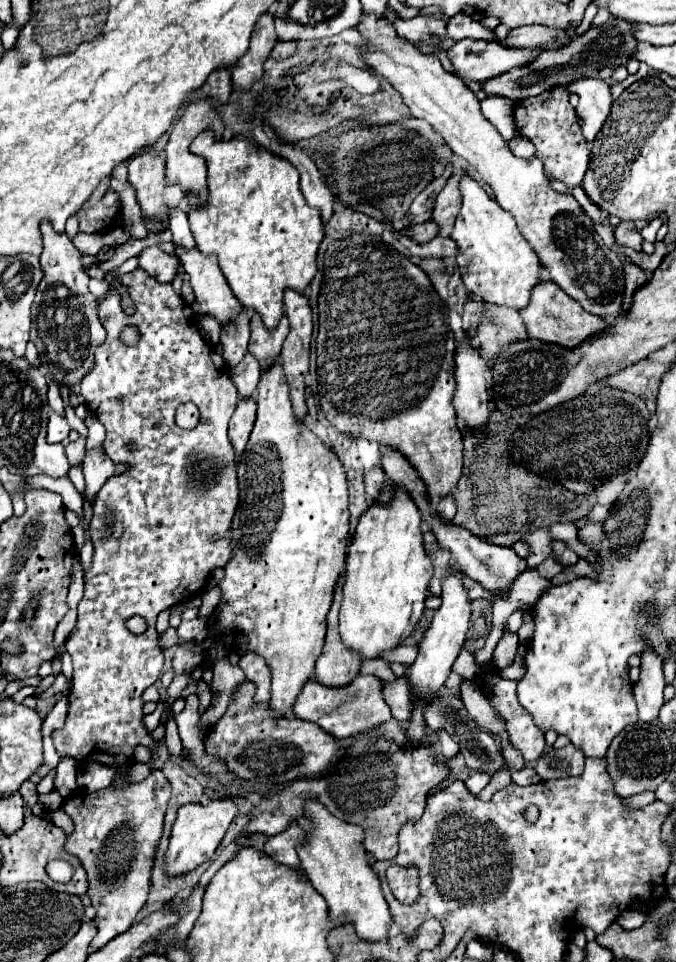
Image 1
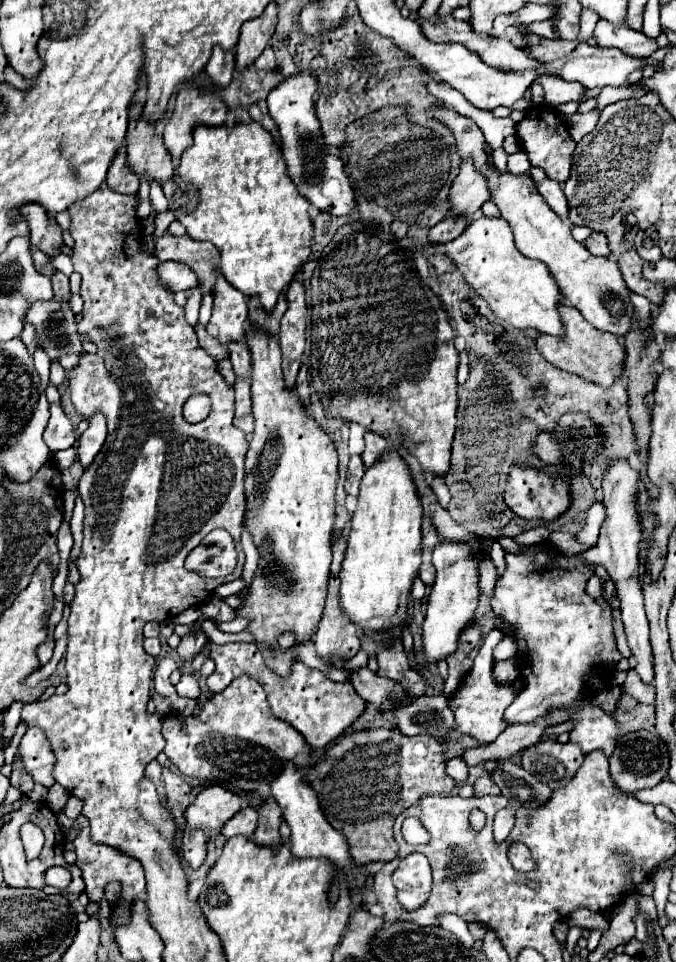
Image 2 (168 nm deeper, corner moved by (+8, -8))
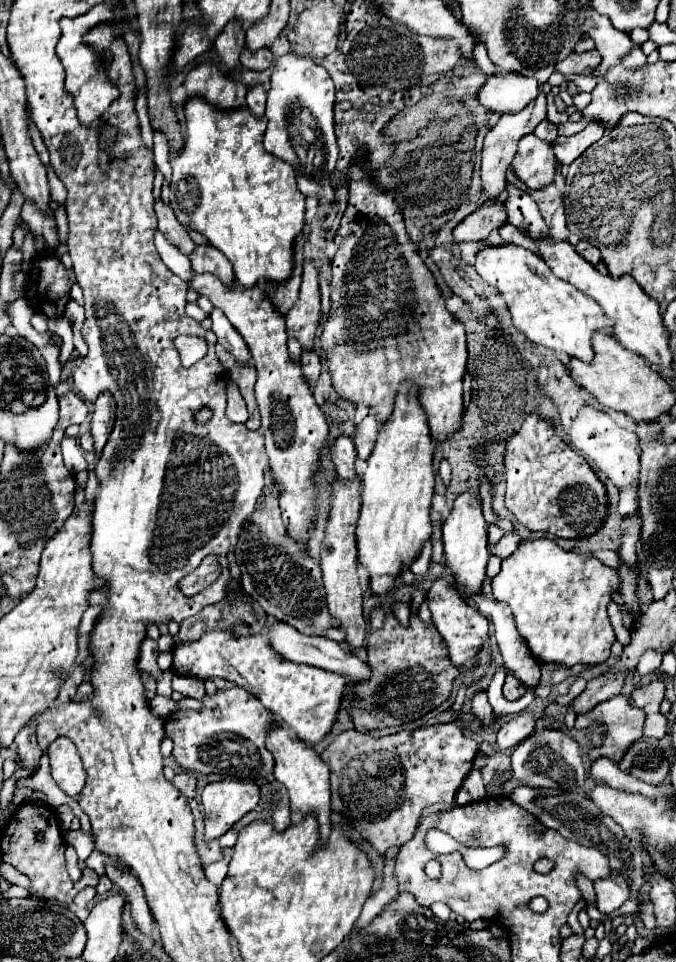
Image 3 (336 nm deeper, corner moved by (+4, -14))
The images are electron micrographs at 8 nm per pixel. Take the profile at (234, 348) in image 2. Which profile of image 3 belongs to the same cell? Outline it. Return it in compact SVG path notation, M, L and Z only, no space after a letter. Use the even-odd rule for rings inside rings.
M213 310L211 312L211 320L213 320L213 332L217 334L217 340L219 344L231 352L235 356L237 362L249 362L251 360L251 354L249 354L249 348L247 344L243 342L243 338L237 334L237 330L231 326L231 322L227 322L227 316L221 312L221 310Z

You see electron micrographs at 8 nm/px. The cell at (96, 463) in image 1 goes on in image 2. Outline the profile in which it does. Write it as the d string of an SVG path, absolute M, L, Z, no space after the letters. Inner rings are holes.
M95 414L89 420L89 428L79 438L77 456L79 456L79 462L83 468L87 468L87 464L91 464L91 460L95 460L95 456L99 454L106 438L107 424L105 424L105 418L101 414Z

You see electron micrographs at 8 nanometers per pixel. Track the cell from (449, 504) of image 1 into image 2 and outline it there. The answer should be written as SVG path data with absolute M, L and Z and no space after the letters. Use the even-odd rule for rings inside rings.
M435 476L435 478L433 478L431 490L433 490L437 502L439 502L443 508L447 508L447 506L449 506L449 490L447 490L447 486L445 486L445 482L443 482L441 476Z

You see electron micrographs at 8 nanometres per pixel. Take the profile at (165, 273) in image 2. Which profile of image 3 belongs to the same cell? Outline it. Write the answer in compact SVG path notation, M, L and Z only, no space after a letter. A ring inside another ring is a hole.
M195 274L189 286L197 294L205 294L215 308L223 310L229 322L237 328L237 332L247 342L251 356L257 368L257 384L255 396L261 410L261 426L265 434L265 448L269 456L269 466L273 470L273 480L281 488L279 506L283 514L283 522L293 540L307 544L309 542L309 524L315 518L315 482L313 474L319 466L319 454L325 448L329 426L325 414L317 406L311 388L303 376L301 362L289 358L287 352L287 334L285 334L285 318L271 306L267 294L259 288L243 288L237 282L229 288L213 274Z

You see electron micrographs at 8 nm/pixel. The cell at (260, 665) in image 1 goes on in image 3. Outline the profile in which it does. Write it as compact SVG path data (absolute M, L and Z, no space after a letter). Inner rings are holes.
M229 630L205 632L195 642L177 642L173 646L173 672L189 678L223 678L249 690L261 704L277 716L297 738L315 746L331 730L339 712L345 680L307 664L295 664L277 654L263 634L233 636Z

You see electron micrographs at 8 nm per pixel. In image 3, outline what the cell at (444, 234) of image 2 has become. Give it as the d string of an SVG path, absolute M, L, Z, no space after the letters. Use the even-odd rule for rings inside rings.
M489 202L477 208L471 216L467 216L455 230L453 236L457 242L473 242L487 240L487 236L507 224L507 210L503 202Z

